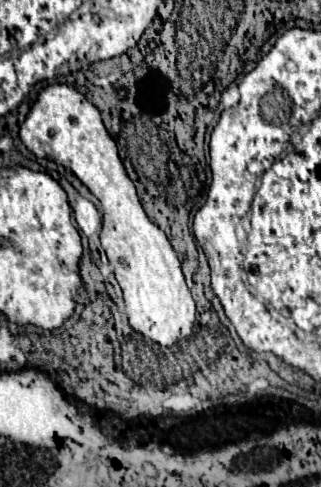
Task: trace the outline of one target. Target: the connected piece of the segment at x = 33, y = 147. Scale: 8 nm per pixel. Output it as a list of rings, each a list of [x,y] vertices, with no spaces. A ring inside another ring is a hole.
[[[50,84],[38,92],[26,120],[20,124],[18,136],[34,156],[52,158],[56,164],[70,168],[100,200],[104,216],[100,242],[124,292],[130,326],[144,338],[166,348],[188,338],[196,324],[196,304],[184,282],[180,260],[166,234],[146,216],[136,188],[120,162],[116,142],[102,124],[98,108],[76,88],[68,84]]]

